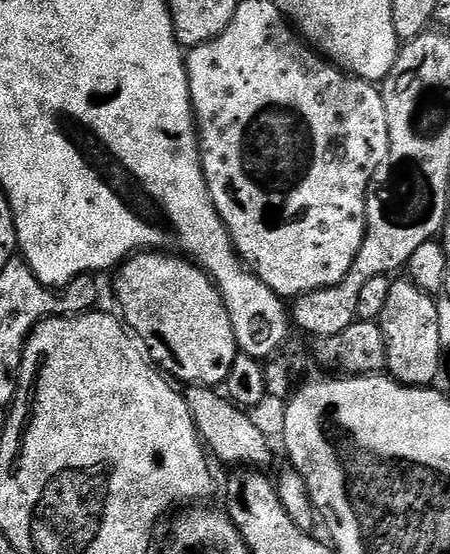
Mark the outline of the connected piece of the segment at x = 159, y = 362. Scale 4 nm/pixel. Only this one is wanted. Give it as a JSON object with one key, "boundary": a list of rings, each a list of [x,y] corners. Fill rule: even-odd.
{"boundary":[[[139,251],[123,260],[114,275],[115,299],[123,310],[122,322],[145,348],[150,362],[164,376],[180,379],[183,385],[222,388],[229,377],[229,369],[233,369],[233,361],[241,352],[233,333],[233,321],[229,321],[225,301],[214,281],[188,259],[157,251]]]}

